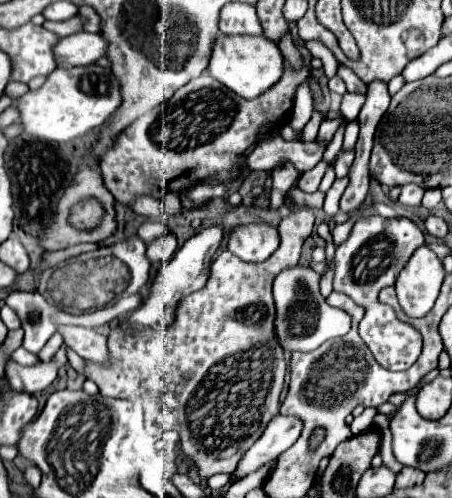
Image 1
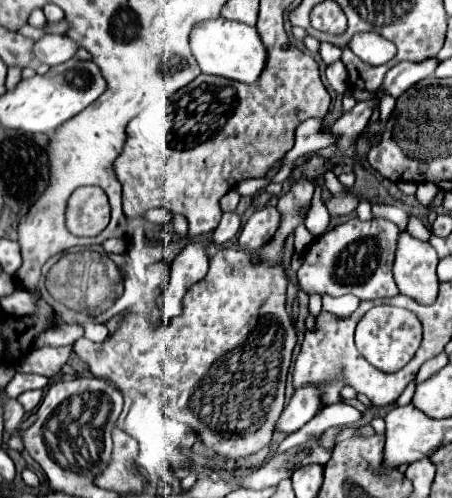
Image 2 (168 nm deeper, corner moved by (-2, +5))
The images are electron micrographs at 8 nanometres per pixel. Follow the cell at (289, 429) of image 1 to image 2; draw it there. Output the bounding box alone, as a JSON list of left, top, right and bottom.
[277,383,323,433]

